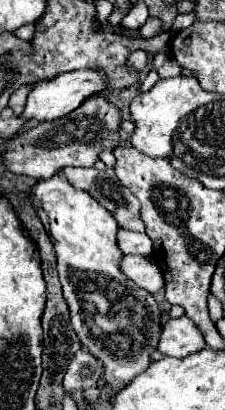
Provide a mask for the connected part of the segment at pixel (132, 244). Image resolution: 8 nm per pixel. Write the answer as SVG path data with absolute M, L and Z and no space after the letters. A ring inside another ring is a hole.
M118 229L116 241L118 241L118 249L120 249L124 255L136 253L136 255L148 257L148 255L152 253L152 239L150 239L146 233L136 233L136 231Z

